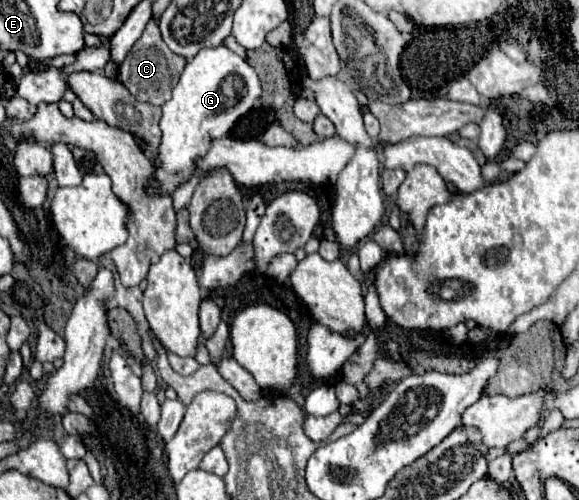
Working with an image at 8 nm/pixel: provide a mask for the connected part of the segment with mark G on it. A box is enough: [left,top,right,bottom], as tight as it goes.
[153,46,261,194]

